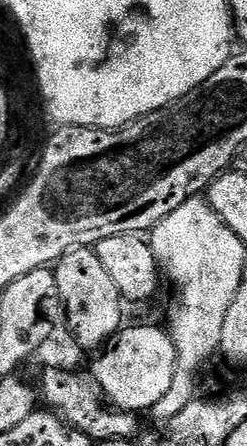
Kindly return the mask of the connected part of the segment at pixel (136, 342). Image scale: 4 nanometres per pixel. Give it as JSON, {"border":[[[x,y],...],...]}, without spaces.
{"border":[[[154,325],[123,328],[113,344],[103,348],[97,356],[99,357],[94,361],[92,380],[101,396],[113,408],[135,415],[141,414],[141,409],[150,409],[153,405],[154,408],[161,406],[178,370],[174,340],[165,328],[157,329]]]}

